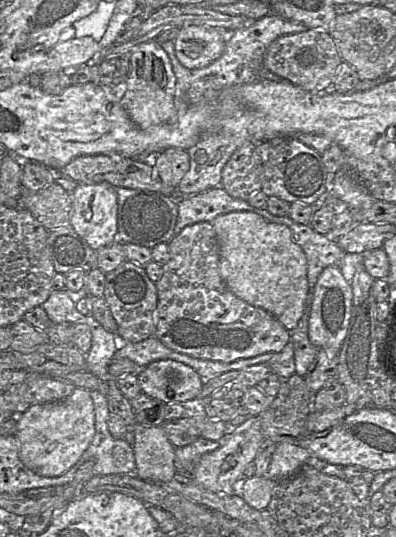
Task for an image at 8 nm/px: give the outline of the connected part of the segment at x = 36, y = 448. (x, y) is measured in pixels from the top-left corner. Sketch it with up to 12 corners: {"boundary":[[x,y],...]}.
{"boundary":[[90,391],[17,417],[23,464],[59,477],[95,436]]}

